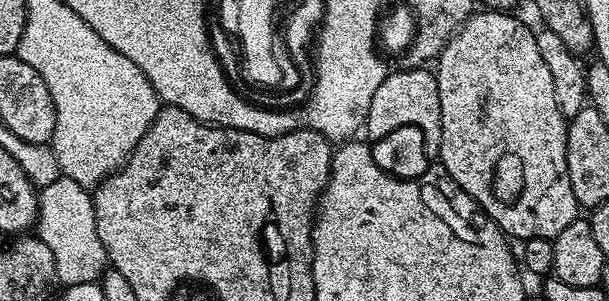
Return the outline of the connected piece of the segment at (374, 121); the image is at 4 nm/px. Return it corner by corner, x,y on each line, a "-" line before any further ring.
403,67
397,73
389,72
385,76
382,87
374,91
374,100
370,103
370,111
366,122
366,133
372,139
389,135
400,127
416,127
425,137
425,147
429,154
436,155
440,151
442,139
442,119
438,103
438,83
435,72
424,67

